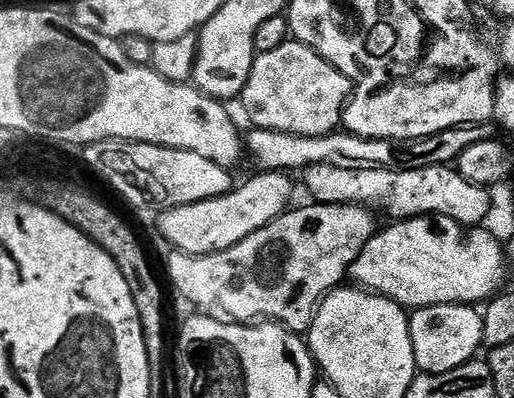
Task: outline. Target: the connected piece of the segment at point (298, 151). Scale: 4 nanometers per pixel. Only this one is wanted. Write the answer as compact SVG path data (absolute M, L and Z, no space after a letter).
M489 122L485 123L465 123L463 127L453 127L452 129L444 129L440 133L432 133L432 137L416 137L415 139L361 139L355 135L351 135L349 131L345 129L339 129L334 132L333 135L321 135L320 137L300 137L296 133L280 133L279 131L264 131L261 129L251 130L251 135L248 134L244 139L244 147L248 152L249 158L250 155L254 158L254 163L258 166L257 170L262 173L298 173L305 172L306 168L311 167L312 165L320 165L328 163L330 165L336 165L337 167L375 167L376 169L388 169L389 171L415 171L416 169L424 169L425 167L448 167L454 164L457 164L460 153L464 153L464 149L470 148L472 145L476 145L480 141L485 139L495 138L496 131Z

